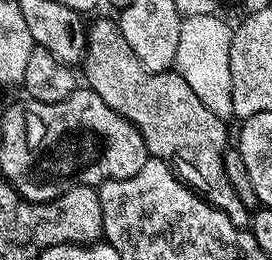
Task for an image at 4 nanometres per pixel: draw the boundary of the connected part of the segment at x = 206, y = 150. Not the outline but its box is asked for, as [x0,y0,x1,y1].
[84,20,252,230]

